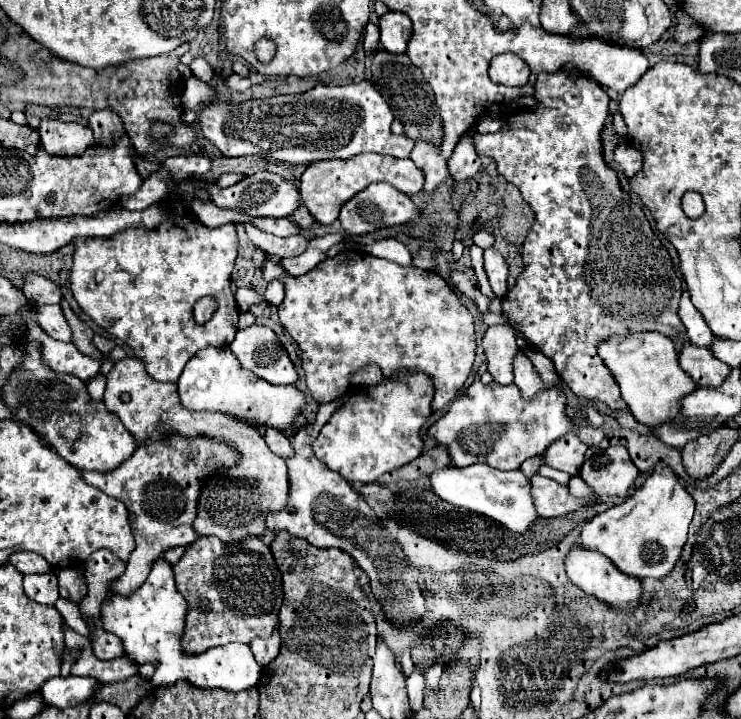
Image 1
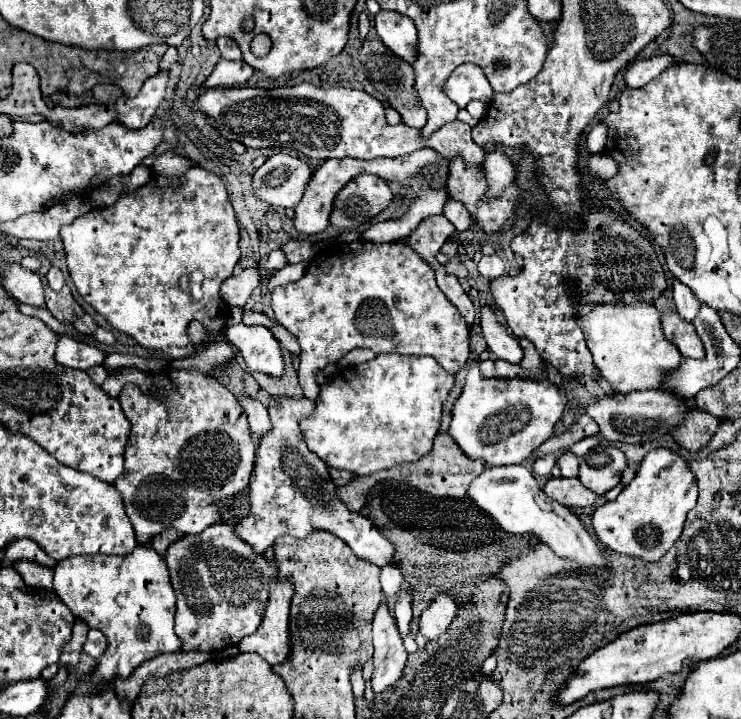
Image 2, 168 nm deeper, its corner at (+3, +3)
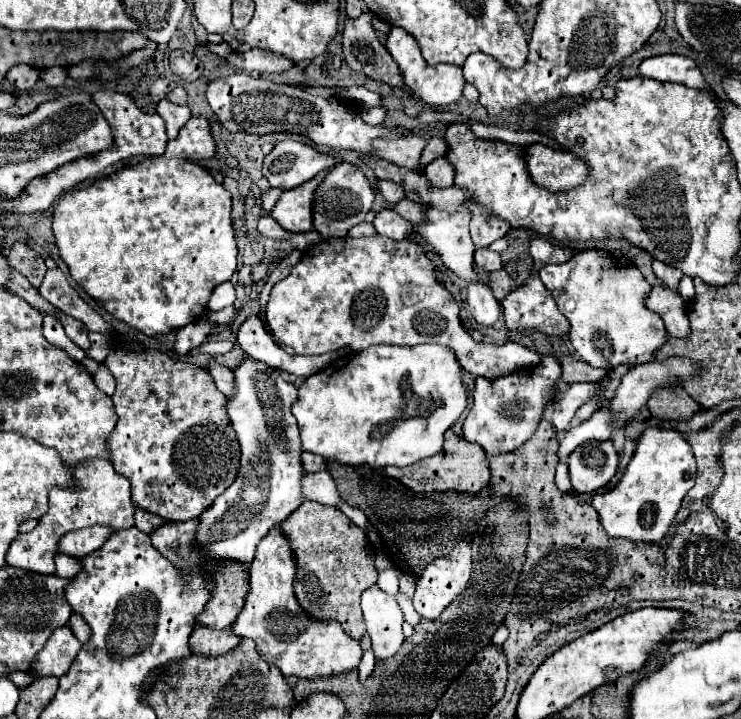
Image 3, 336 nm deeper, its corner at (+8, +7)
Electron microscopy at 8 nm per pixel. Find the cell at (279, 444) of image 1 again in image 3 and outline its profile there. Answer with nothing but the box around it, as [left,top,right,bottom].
[210,362,236,398]

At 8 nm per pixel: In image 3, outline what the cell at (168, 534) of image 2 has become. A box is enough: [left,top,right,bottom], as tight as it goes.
[136,510,166,534]

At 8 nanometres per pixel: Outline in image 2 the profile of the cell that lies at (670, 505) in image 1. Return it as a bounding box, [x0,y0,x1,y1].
[593,450,697,562]

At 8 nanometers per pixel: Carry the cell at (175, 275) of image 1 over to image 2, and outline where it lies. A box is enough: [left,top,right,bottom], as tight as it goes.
[61,168,241,358]

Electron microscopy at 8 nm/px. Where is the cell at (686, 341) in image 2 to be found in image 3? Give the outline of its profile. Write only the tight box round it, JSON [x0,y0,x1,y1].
[646,286,690,338]

